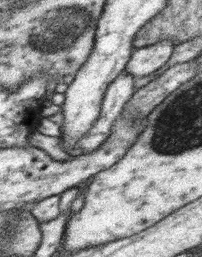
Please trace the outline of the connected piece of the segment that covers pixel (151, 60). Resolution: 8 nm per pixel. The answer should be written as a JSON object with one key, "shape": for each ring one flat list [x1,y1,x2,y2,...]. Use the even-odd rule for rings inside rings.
{"shape":[[165,39,154,45,134,48,125,70,135,79,150,75,170,59,175,45,171,39]]}

